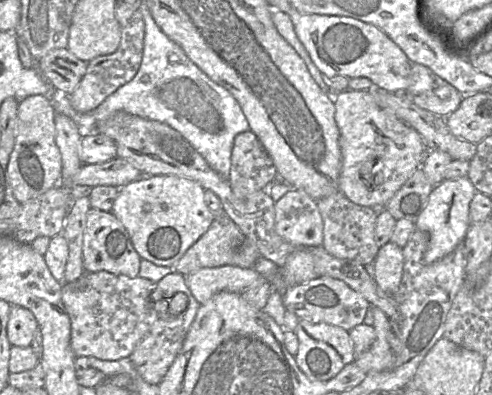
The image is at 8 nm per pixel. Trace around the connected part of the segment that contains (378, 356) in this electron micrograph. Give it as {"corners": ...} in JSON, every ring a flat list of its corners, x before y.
{"corners":[[371,308,374,315,375,339,368,350,355,358,355,363,366,373,390,368,395,356,388,342,389,318,380,308]]}

